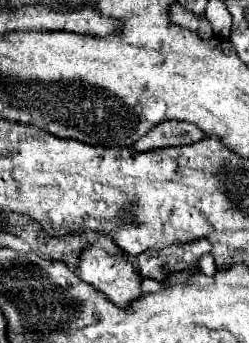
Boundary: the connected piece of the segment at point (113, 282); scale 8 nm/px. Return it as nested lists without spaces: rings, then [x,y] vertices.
[[[98,233],[96,243],[82,249],[78,275],[86,283],[90,283],[94,289],[102,291],[118,307],[124,307],[132,299],[142,295],[140,293],[140,275],[138,275],[138,271],[132,267],[132,263],[128,259],[124,259],[124,251],[114,243],[114,237],[108,235],[108,233]]]

